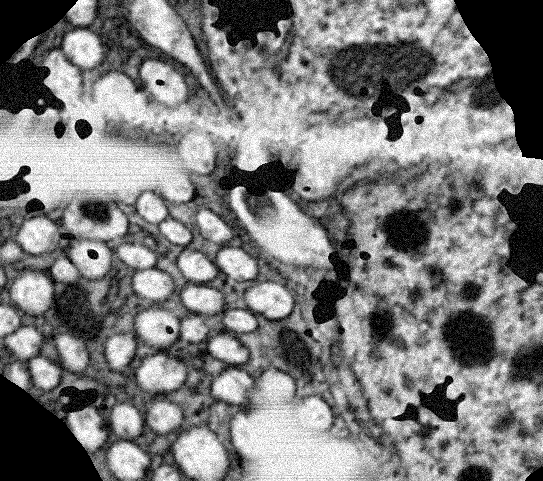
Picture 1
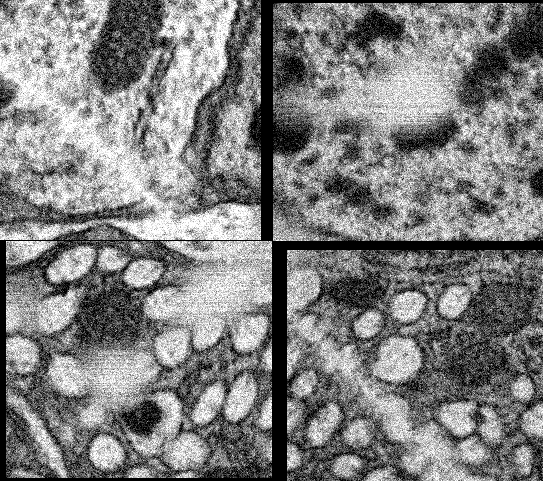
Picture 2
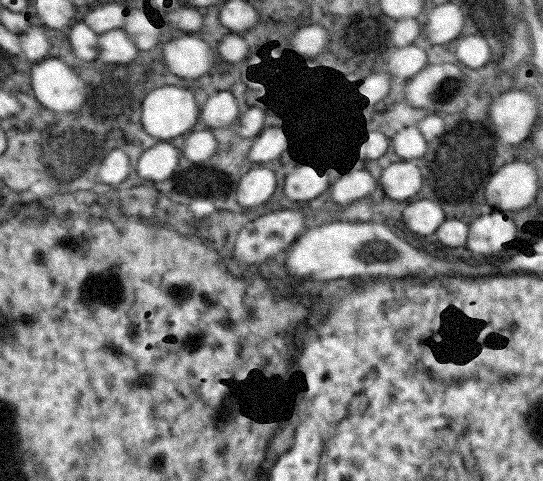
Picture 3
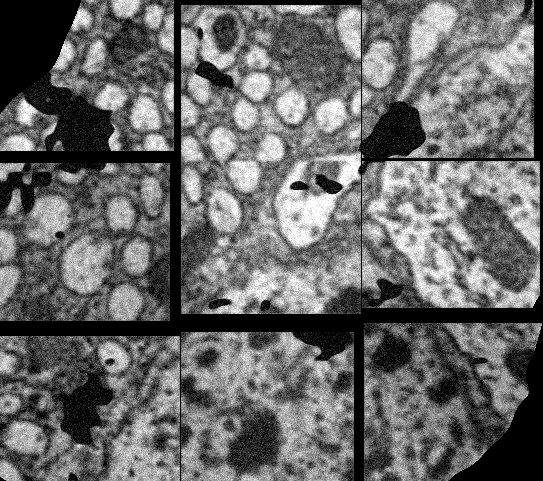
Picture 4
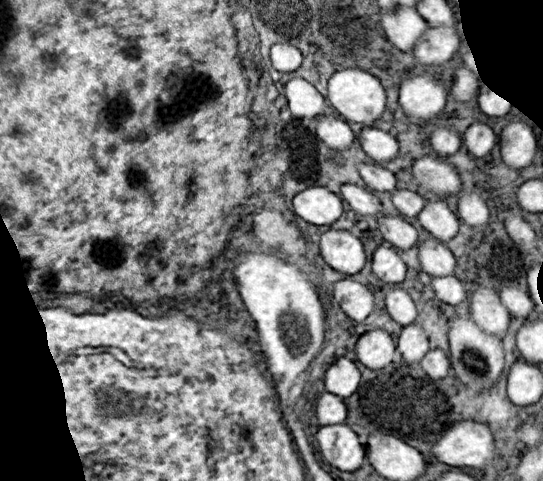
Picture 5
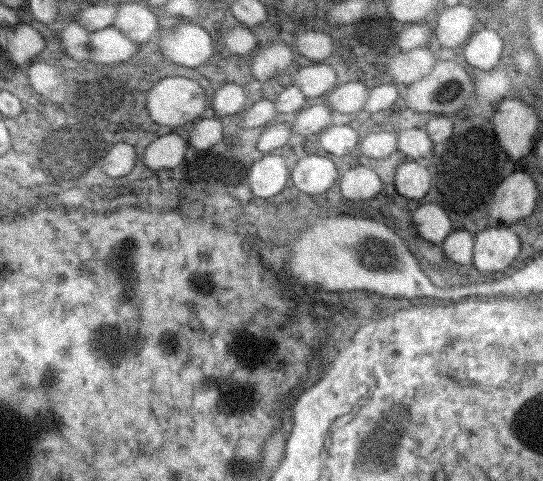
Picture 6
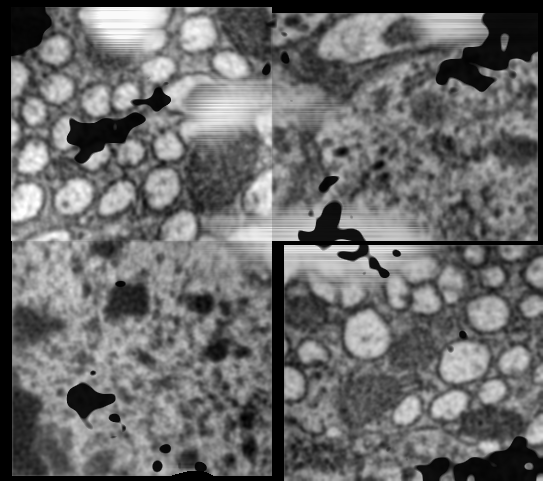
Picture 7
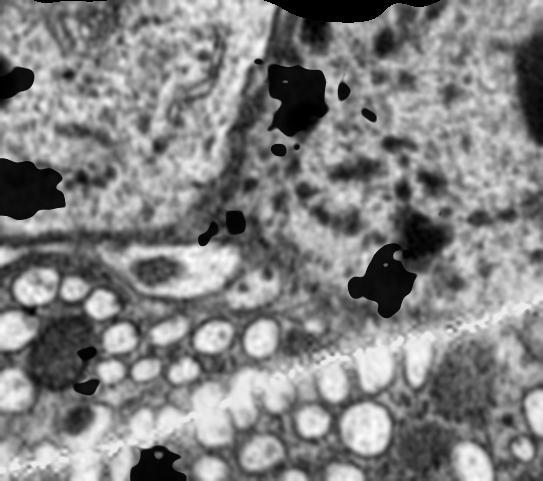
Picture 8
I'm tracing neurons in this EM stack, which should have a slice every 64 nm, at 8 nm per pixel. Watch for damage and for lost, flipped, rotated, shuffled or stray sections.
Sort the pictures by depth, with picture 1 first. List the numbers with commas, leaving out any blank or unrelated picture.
1, 2, 4, 6, 5, 8, 3, 7

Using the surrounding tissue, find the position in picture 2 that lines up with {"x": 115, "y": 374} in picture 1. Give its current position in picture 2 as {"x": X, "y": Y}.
{"x": 307, "y": 466}

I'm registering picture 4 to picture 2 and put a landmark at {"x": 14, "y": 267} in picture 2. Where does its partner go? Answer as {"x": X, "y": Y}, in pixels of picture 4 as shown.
{"x": 413, "y": 19}

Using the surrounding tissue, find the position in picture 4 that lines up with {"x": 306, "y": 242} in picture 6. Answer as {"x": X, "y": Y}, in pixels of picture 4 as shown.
{"x": 286, "y": 219}

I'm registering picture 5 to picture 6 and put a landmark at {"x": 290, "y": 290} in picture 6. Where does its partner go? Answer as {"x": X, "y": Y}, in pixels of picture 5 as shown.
{"x": 218, "y": 258}

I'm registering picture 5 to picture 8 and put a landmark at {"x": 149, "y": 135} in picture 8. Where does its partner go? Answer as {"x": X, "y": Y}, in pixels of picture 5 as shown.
{"x": 181, "y": 389}

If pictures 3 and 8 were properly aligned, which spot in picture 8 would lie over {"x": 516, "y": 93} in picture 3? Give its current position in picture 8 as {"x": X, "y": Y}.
{"x": 5, "y": 412}

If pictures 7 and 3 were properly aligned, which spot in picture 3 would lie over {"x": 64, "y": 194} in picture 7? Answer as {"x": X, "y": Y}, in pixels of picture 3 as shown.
{"x": 297, "y": 180}

